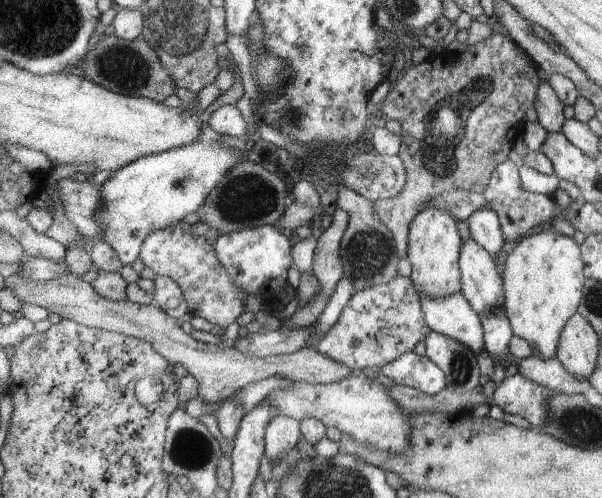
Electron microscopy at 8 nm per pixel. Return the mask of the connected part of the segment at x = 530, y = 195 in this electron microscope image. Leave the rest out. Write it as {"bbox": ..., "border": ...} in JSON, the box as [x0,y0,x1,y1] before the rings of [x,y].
{"bbox":[482,159,559,247],"border":[[[510,159],[497,166],[489,184],[487,184],[487,188],[483,190],[482,194],[489,208],[493,212],[497,212],[497,216],[500,216],[503,236],[505,236],[509,247],[540,228],[551,228],[552,221],[559,214],[552,195],[529,192],[529,190],[523,188],[520,168]]]}

